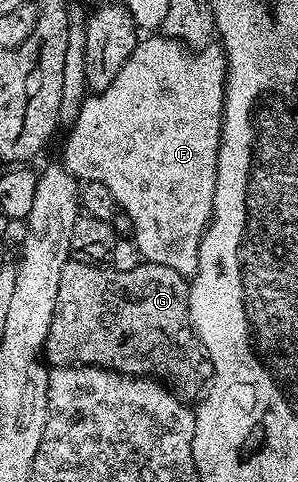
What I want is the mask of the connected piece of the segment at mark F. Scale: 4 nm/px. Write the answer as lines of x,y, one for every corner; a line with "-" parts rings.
149,33
138,38
131,57
119,69
119,77
111,81
107,89
90,94
81,102
81,108
68,128
69,136
65,139
65,148
59,156
60,162
78,181
102,183
111,189
111,197
120,210
125,211
134,221
133,239
144,262
155,265
167,265
167,269
175,269
182,277
192,277
199,265
199,245
213,217
213,202
215,201
215,185
217,184
217,162
221,148
221,126
225,120
225,52
220,46
210,45
200,49
190,49
184,43
169,38
164,33

